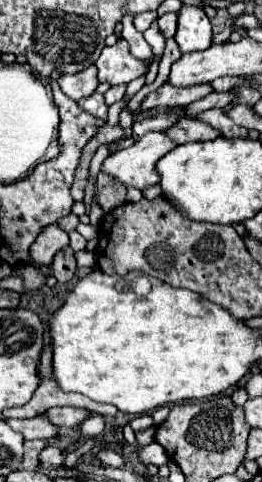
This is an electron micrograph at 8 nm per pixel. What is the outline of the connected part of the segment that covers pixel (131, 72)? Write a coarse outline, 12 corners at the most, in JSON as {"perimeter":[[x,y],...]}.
{"perimeter":[[125,39],[95,61],[99,81],[127,85],[147,71]]}

